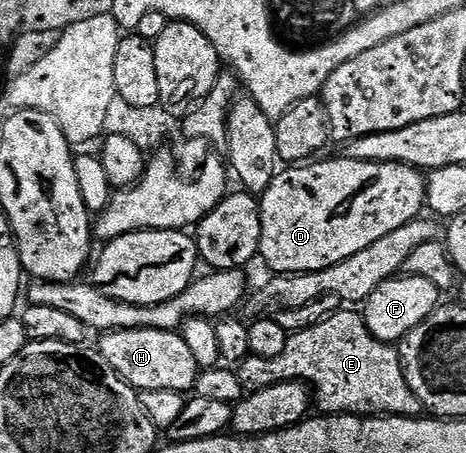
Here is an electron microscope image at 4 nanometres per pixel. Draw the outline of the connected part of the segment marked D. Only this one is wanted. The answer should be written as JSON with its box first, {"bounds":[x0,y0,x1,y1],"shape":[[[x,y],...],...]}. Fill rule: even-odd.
{"bounds":[260,156,426,275],"shape":[[[339,156],[327,162],[314,160],[309,164],[294,164],[275,174],[272,184],[260,195],[260,248],[261,261],[271,266],[275,275],[303,274],[340,264],[348,256],[376,244],[380,236],[396,232],[396,228],[419,217],[426,206],[426,178],[414,166],[395,162],[361,162],[355,158]]]}

